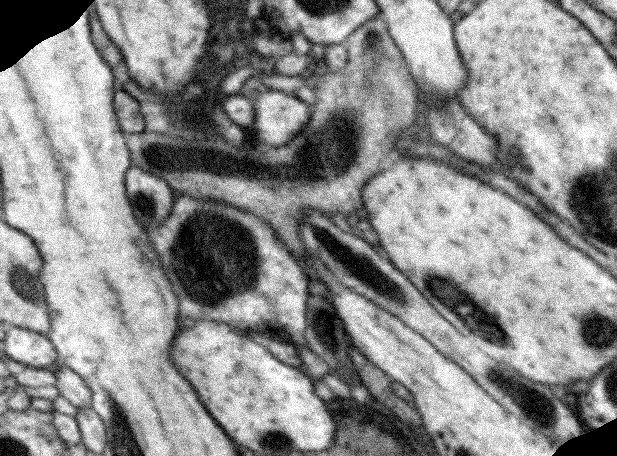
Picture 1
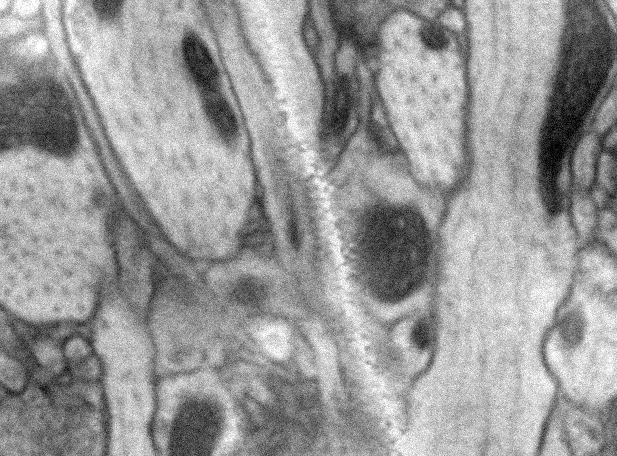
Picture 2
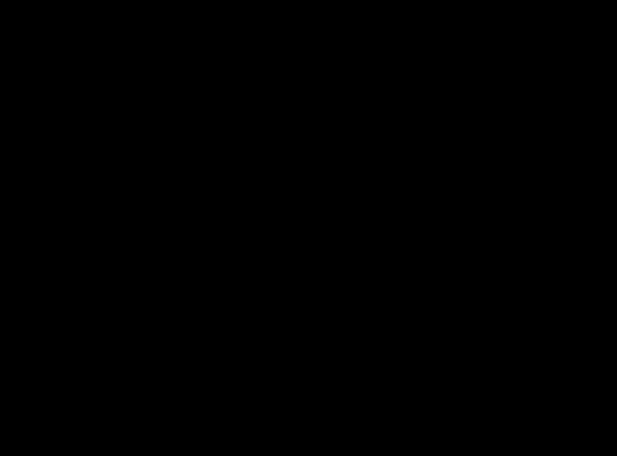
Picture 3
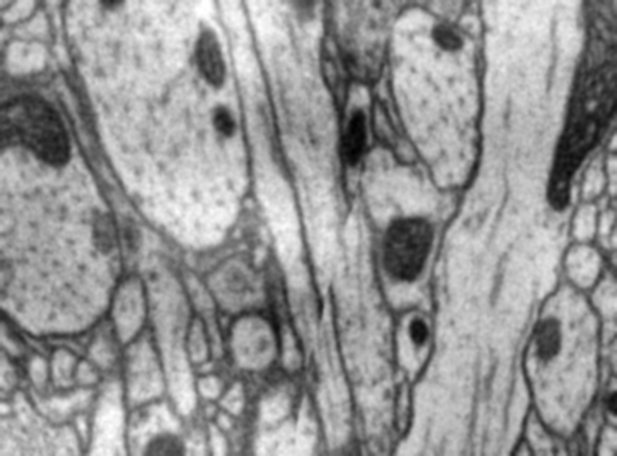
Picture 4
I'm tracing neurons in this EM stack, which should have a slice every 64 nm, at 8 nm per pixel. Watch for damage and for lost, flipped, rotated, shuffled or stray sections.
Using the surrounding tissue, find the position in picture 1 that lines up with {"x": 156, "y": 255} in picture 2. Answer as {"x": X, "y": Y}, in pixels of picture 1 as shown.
{"x": 435, "y": 140}

